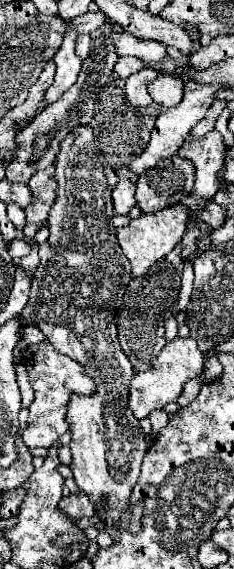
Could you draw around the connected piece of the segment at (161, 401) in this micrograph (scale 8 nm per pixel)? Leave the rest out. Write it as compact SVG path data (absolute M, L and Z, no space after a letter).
M176 337L166 343L162 353L158 355L158 363L144 371L134 375L134 381L130 381L130 397L128 397L128 407L134 413L136 419L146 419L150 417L152 411L164 409L170 401L178 401L184 383L196 377L204 369L204 359L202 351L196 347L196 341L192 337Z

